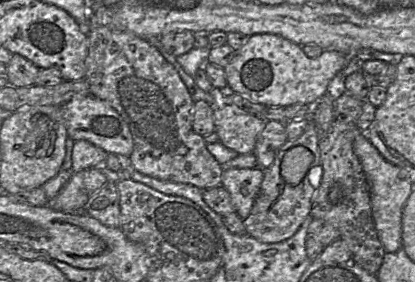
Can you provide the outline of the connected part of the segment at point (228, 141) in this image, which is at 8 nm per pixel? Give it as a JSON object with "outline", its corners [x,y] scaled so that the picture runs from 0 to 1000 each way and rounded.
{"outline":[[[559,365],[516,379],[516,433],[528,500],[573,546],[612,535],[641,440],[629,411],[595,401]]]}

